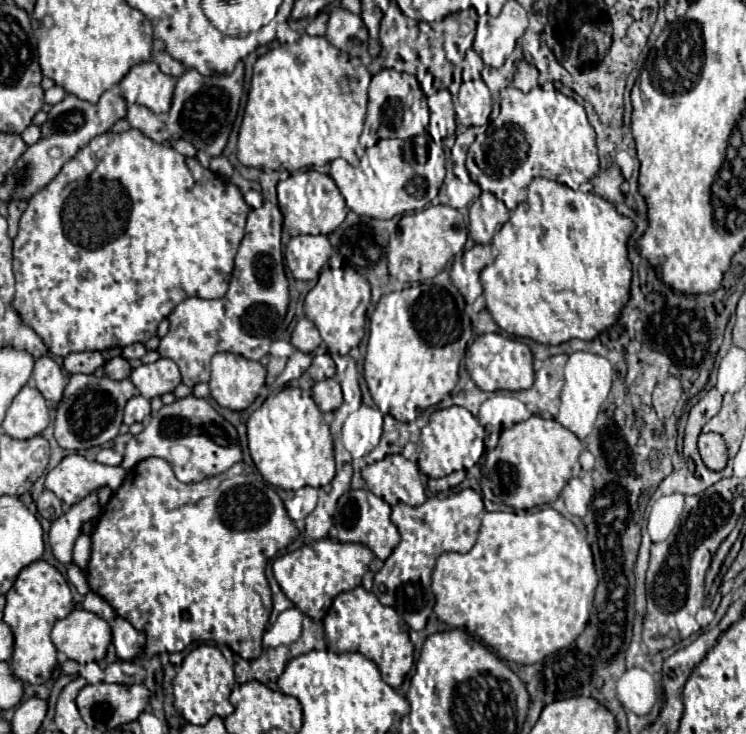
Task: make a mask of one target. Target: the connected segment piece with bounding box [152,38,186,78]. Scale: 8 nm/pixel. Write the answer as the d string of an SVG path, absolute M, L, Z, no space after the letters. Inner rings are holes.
M154 40L154 48L152 48L152 58L154 62L160 66L160 70L172 78L178 78L180 74L184 74L184 66L180 62L176 62L166 50L164 50L164 42L162 40Z

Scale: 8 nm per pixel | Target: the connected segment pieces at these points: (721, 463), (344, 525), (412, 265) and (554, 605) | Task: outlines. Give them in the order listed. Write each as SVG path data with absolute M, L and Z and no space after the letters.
M700 434L698 438L698 450L704 460L704 464L710 470L724 470L726 468L726 442L720 434Z
M350 490L338 500L338 508L334 514L334 526L338 530L340 542L360 542L368 546L380 560L386 560L400 542L398 528L390 520L390 506L368 490Z
M430 206L422 212L414 212L414 214L406 214L400 218L398 222L398 228L396 232L392 234L390 238L390 244L386 248L386 268L390 270L390 275L388 271L389 288L392 292L400 292L404 288L410 288L416 284L416 280L428 280L428 278L434 278L444 266L448 260L452 260L458 252L464 250L464 245L468 239L468 228L467 223L464 222L462 214L456 210L456 208L450 208L450 206Z
M542 508L538 512L484 512L482 516L482 526L480 526L480 534L478 540L474 544L474 548L466 554L458 554L458 552L444 552L434 568L432 574L432 592L436 596L436 606L434 606L434 614L438 616L440 622L446 622L454 628L464 628L470 634L478 636L486 646L490 646L502 660L508 662L518 662L518 664L534 664L544 660L546 656L558 652L560 648L570 646L586 628L592 606L594 606L594 595L598 584L596 578L596 570L594 560L592 560L592 550L590 544L586 542L586 538L578 532L578 528L564 518L560 512L556 512L554 508Z

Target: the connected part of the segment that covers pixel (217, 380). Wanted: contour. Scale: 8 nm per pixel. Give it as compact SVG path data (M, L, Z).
M230 352L212 358L210 394L222 408L246 410L256 400L264 380L266 368L260 362Z

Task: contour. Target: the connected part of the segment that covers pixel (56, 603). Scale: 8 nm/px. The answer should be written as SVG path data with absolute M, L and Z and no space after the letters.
M38 560L26 566L20 574L16 584L6 594L6 608L4 608L4 622L14 632L14 654L10 658L10 670L14 678L28 684L44 684L52 678L56 670L56 648L52 644L52 626L56 620L68 616L72 612L72 594L68 588L66 578L48 562Z

